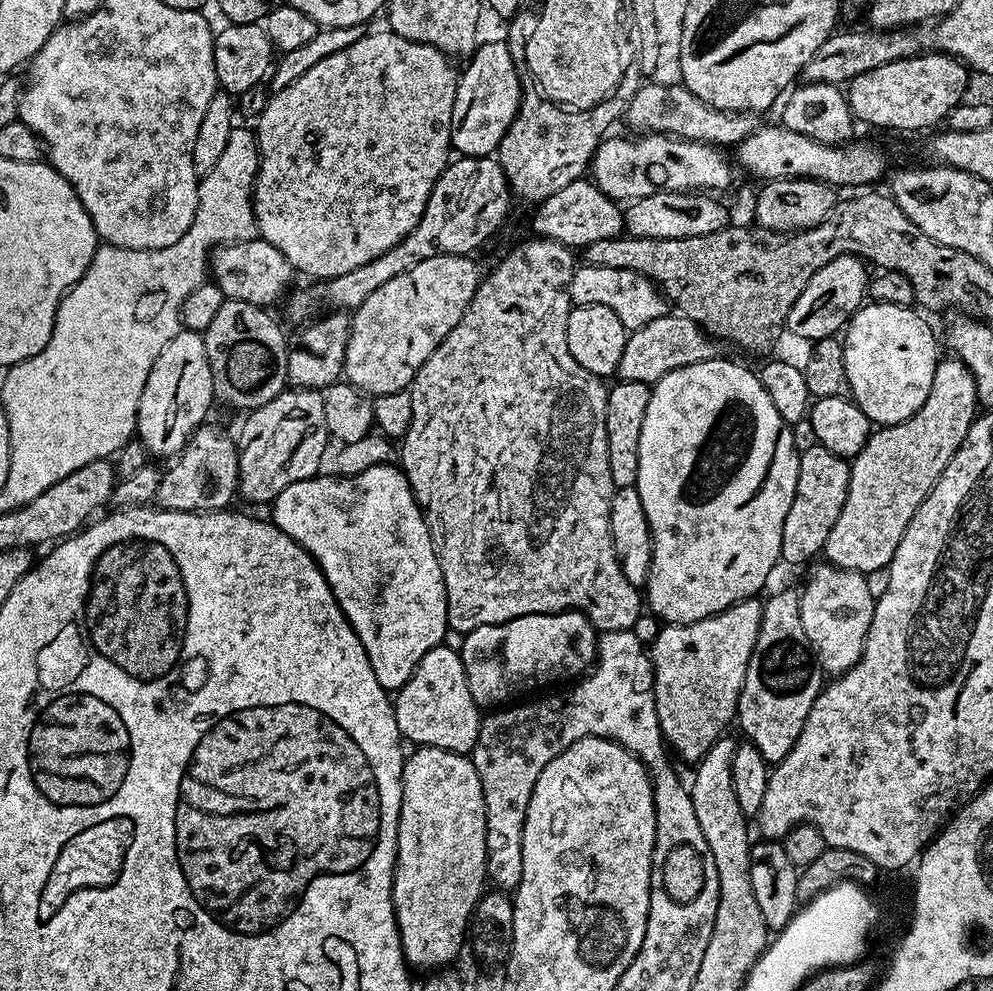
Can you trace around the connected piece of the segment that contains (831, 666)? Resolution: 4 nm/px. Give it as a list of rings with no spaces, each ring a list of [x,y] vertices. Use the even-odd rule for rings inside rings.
[[[827,562],[821,565],[800,592],[802,630],[806,630],[806,638],[812,644],[821,669],[828,674],[843,674],[854,667],[864,652],[864,640],[868,637],[876,600],[865,573],[833,568]]]

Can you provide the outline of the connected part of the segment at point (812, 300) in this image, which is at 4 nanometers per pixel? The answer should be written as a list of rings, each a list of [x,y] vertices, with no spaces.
[[[839,256],[834,258],[834,262],[826,262],[826,266],[822,266],[822,270],[818,270],[810,282],[806,282],[806,290],[798,294],[798,302],[790,306],[787,331],[792,331],[798,339],[807,342],[836,336],[865,303],[869,279],[869,269],[858,256]]]

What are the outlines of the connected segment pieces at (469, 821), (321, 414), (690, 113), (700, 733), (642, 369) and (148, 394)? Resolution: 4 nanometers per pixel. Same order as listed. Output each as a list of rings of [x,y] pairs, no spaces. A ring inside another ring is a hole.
[[[420,746],[417,753],[408,756],[404,762],[402,774],[402,802],[400,803],[400,821],[398,822],[398,842],[396,843],[396,869],[392,879],[392,901],[394,914],[400,931],[400,945],[404,951],[404,958],[413,969],[428,968],[424,970],[440,970],[460,952],[460,947],[465,947],[466,937],[470,932],[470,921],[476,910],[476,903],[486,891],[486,806],[482,794],[482,782],[478,778],[478,770],[474,770],[471,759],[467,755],[452,752],[449,748],[430,748]]]
[[[289,387],[278,398],[270,398],[266,406],[251,409],[245,416],[248,417],[236,440],[241,497],[245,496],[252,504],[268,506],[286,486],[319,473],[322,454],[330,448],[323,391]]]
[[[646,82],[628,103],[624,115],[630,127],[640,134],[663,134],[682,140],[697,140],[700,144],[735,146],[743,142],[758,127],[757,117],[750,112],[720,112],[702,102],[683,83],[660,85]]]
[[[759,599],[740,600],[717,616],[702,618],[689,624],[664,624],[661,632],[653,638],[652,644],[650,640],[658,722],[665,745],[677,757],[680,755],[689,762],[701,760],[706,750],[710,750],[710,746],[714,746],[714,742],[729,731],[728,723],[736,720],[742,682],[746,678],[746,666],[750,666],[750,654],[754,654],[754,642],[758,642],[763,609],[764,605]]]
[[[665,314],[662,318],[654,318],[654,322],[646,322],[646,326],[635,329],[629,335],[622,350],[622,362],[618,362],[616,376],[620,380],[642,382],[651,386],[670,374],[670,370],[694,366],[703,360],[717,359],[721,355],[720,348],[721,345],[690,318],[679,314]]]
[[[181,330],[170,342],[166,342],[166,350],[158,354],[158,362],[154,362],[154,370],[150,370],[150,378],[146,378],[146,386],[142,390],[142,398],[138,402],[135,435],[144,444],[149,457],[168,456],[175,458],[188,445],[188,439],[196,433],[196,429],[209,419],[208,411],[214,405],[212,391],[212,375],[210,362],[206,358],[204,337],[198,332]]]

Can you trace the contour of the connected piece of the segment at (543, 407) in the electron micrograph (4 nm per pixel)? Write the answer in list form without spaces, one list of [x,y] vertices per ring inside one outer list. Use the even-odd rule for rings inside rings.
[[[531,239],[522,241],[513,252],[506,253],[493,266],[492,273],[489,276],[487,273],[481,279],[467,314],[458,322],[458,326],[454,326],[454,330],[450,330],[450,334],[446,334],[446,338],[436,347],[434,354],[426,358],[413,378],[410,391],[414,402],[414,418],[410,418],[410,426],[402,438],[401,444],[404,445],[399,445],[398,464],[408,479],[416,501],[420,503],[420,511],[424,514],[428,533],[436,547],[446,590],[448,627],[453,633],[467,634],[484,624],[502,624],[512,620],[512,576],[520,576],[520,572],[528,576],[528,584],[524,584],[524,588],[528,588],[528,608],[532,608],[532,600],[544,600],[548,608],[557,608],[559,612],[581,612],[597,633],[635,629],[640,620],[642,592],[637,585],[628,581],[621,570],[610,530],[610,502],[614,489],[606,450],[608,388],[601,377],[590,374],[590,370],[574,362],[574,354],[570,354],[566,342],[566,322],[574,307],[568,296],[574,271],[574,252],[565,244],[553,240]]]

